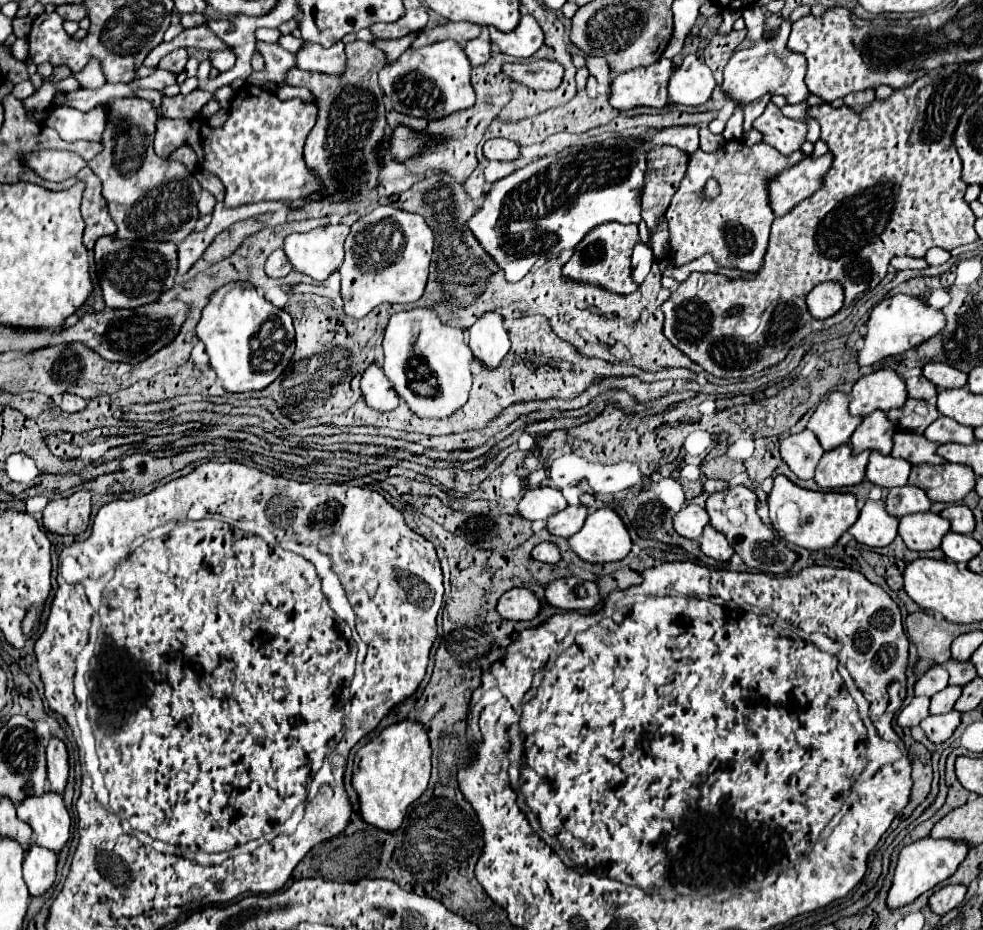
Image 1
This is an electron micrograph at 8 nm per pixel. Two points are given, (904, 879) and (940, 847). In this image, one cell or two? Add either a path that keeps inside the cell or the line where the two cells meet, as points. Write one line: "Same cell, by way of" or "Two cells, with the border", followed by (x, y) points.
Same cell, by way of (918, 864)

